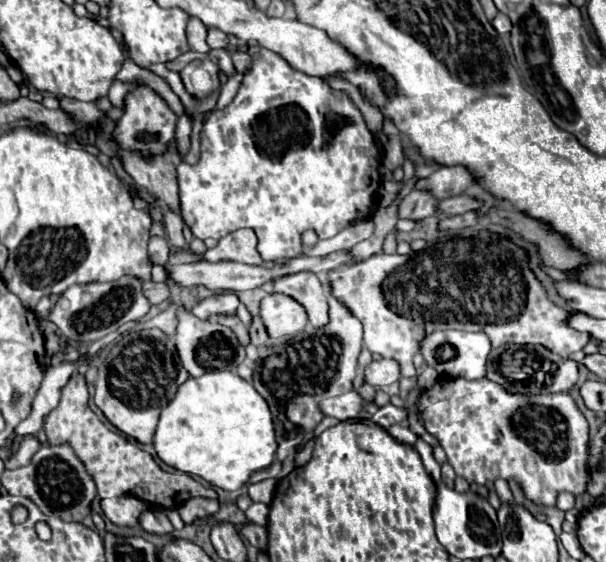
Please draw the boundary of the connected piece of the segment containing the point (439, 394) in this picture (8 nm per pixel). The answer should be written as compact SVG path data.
M438 380L434 388L422 392L418 414L426 430L438 438L444 448L450 466L456 476L468 482L486 484L486 480L496 478L516 478L524 488L524 494L536 504L554 506L560 492L582 494L588 482L588 422L578 410L570 394L508 394L498 384L490 380Z

